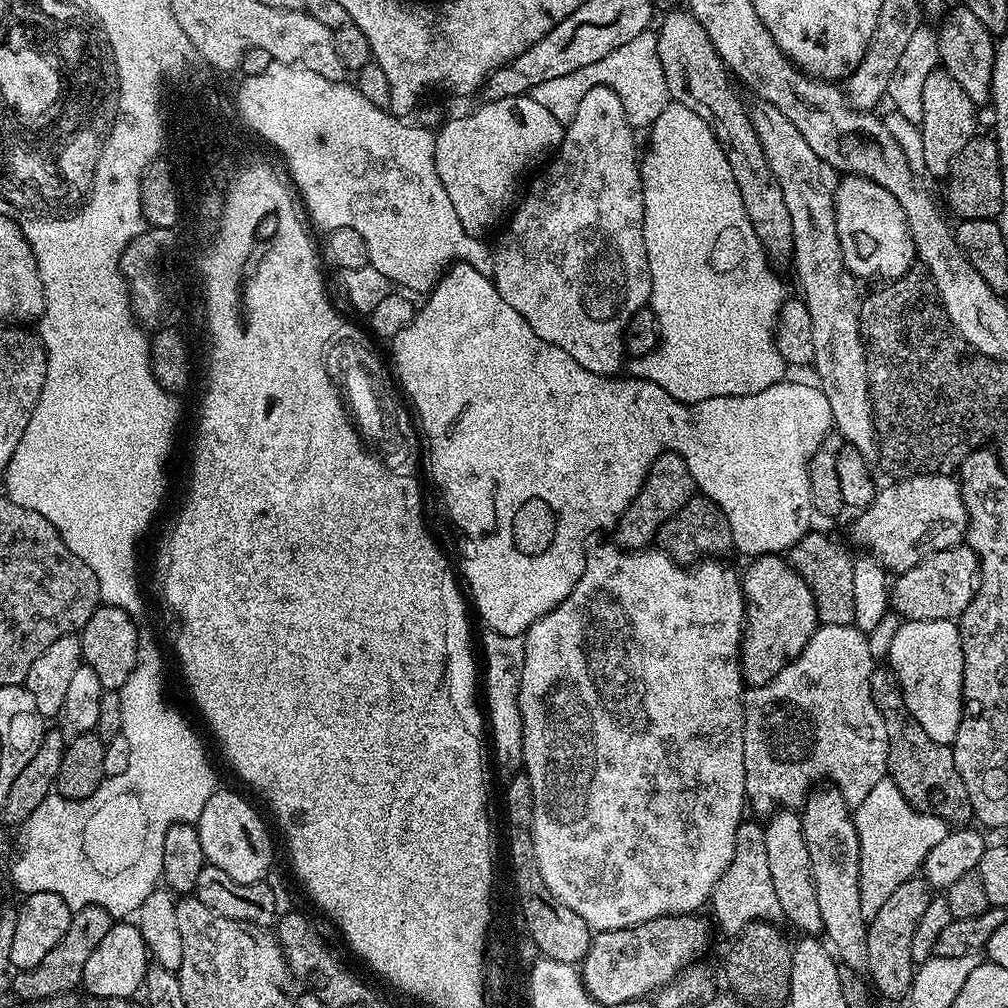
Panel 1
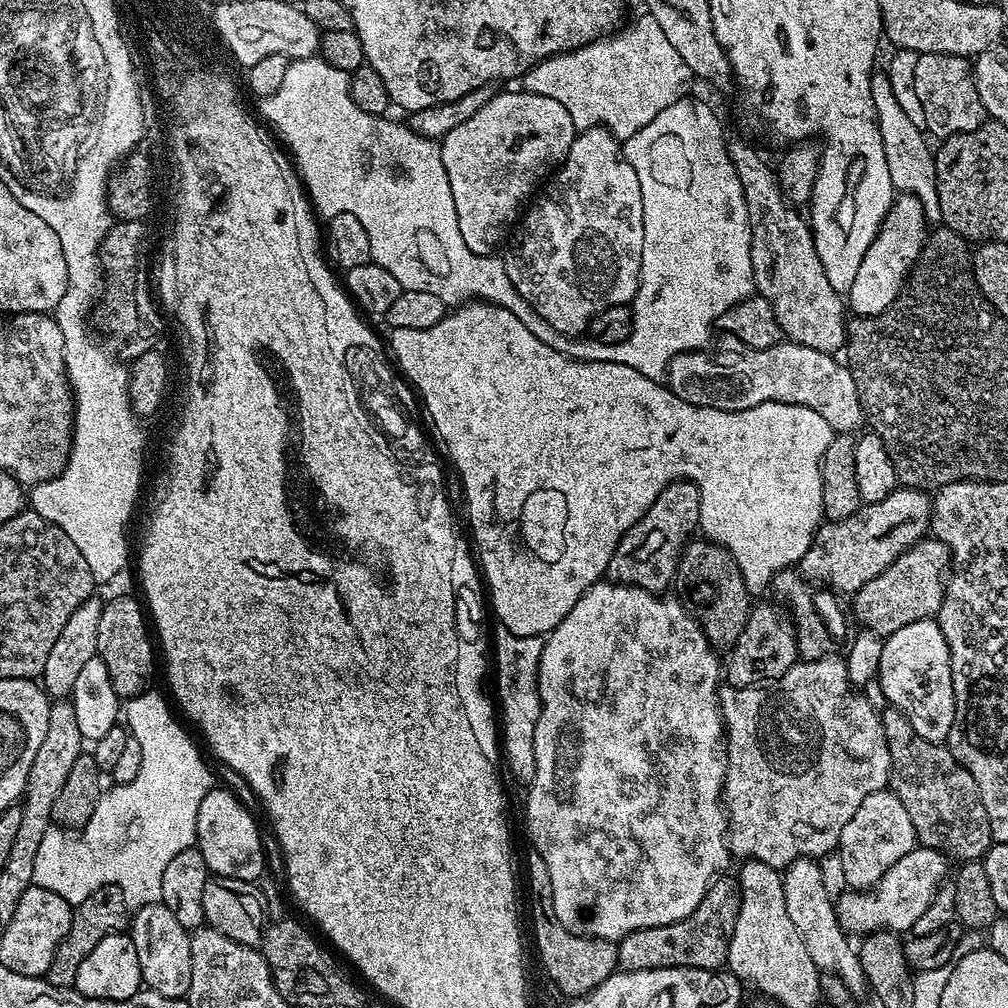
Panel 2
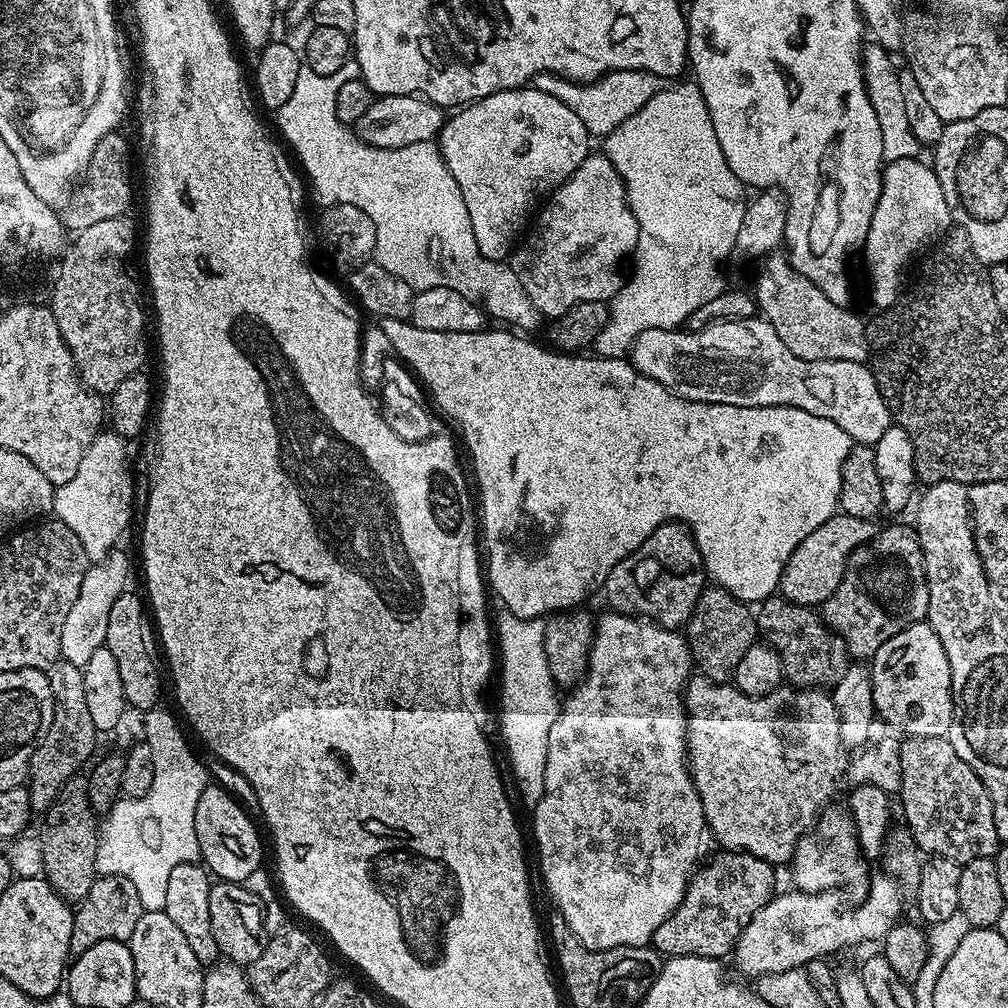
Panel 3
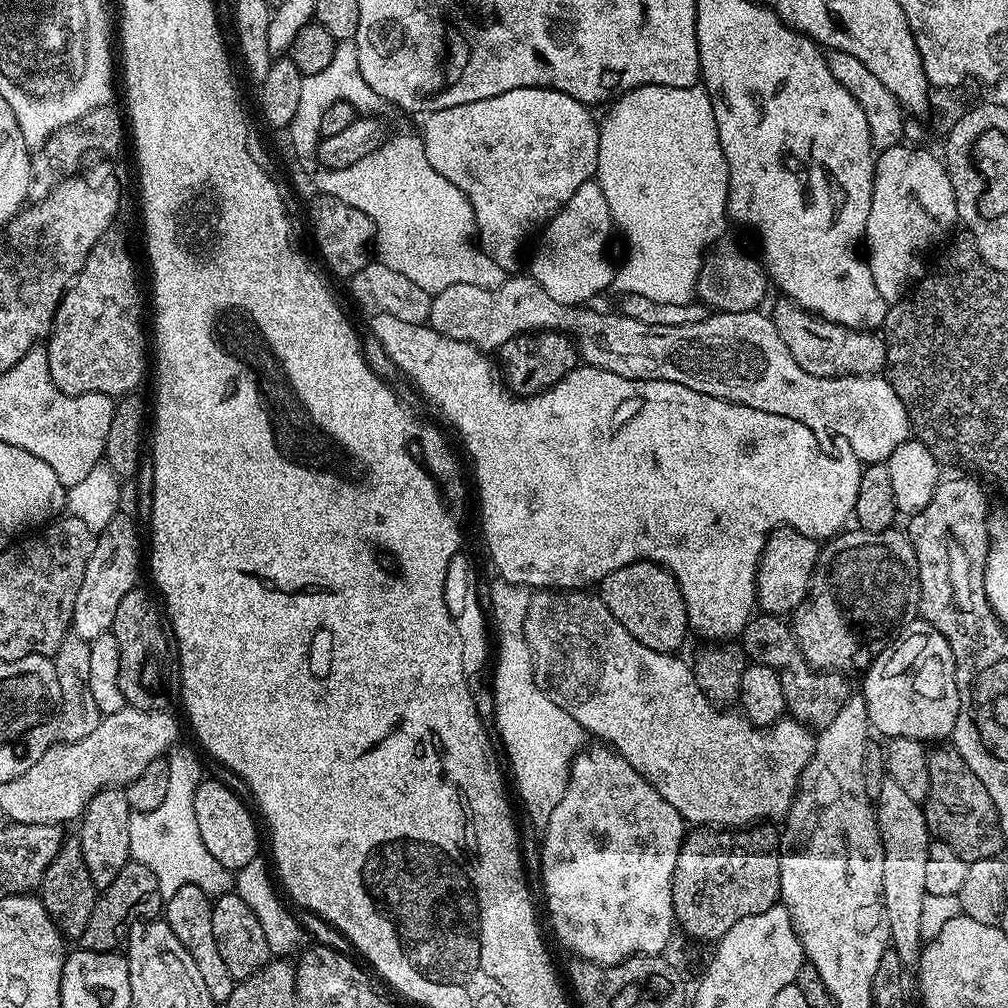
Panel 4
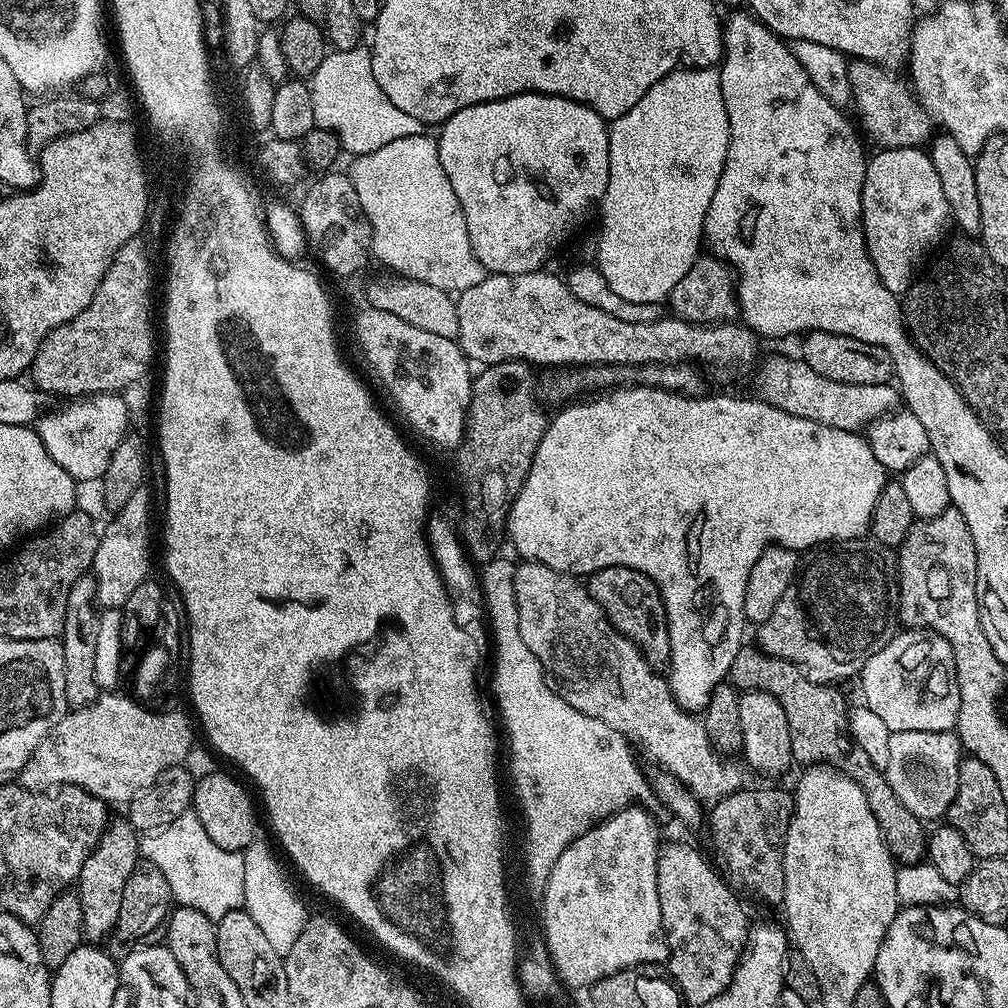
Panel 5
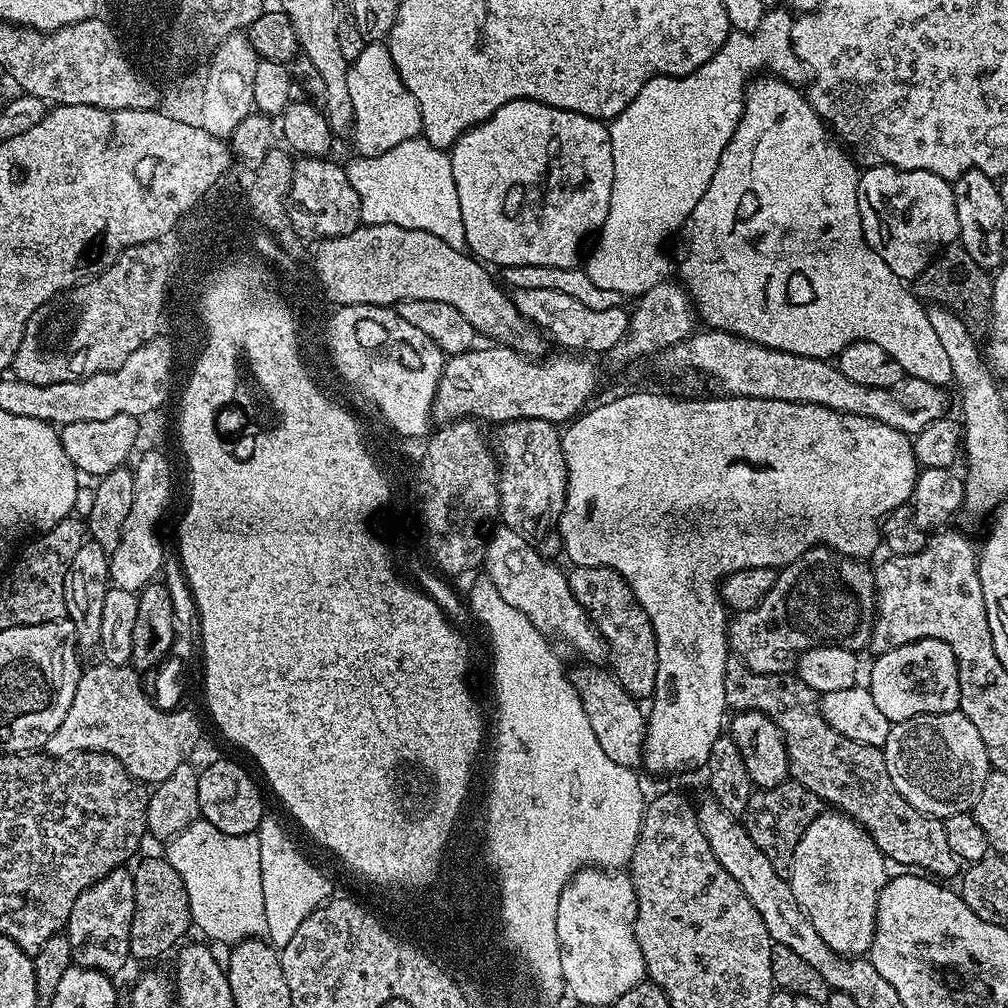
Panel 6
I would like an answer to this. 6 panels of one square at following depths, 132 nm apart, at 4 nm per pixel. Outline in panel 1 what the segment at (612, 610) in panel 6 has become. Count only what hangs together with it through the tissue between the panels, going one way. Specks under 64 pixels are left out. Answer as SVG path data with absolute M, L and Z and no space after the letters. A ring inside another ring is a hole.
M664 452L648 467L648 476L640 492L630 502L614 529L615 543L625 550L644 550L657 539L660 528L694 495L692 475L688 464L677 452Z

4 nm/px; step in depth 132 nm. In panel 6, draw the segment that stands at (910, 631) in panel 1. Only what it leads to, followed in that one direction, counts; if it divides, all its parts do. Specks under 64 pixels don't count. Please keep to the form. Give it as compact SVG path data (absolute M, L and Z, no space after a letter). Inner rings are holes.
M919 640L906 648L895 648L879 653L872 664L866 687L878 710L893 724L918 714L950 712L959 709L960 683L954 650L946 642Z

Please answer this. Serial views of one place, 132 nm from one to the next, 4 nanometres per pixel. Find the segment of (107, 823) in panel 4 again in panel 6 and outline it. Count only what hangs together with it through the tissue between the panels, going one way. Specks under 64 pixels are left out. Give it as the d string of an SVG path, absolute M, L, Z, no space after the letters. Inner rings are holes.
M127 867L116 868L78 894L66 935L72 951L72 963L77 968L89 968L117 974L130 964L130 928L134 922L134 875Z

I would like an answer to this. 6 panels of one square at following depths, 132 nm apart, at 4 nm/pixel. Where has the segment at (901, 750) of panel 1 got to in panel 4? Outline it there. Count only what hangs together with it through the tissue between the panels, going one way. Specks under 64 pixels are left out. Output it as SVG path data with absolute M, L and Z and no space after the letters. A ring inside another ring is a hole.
M958 755L940 756L937 760L935 758L934 764L940 767L940 773L931 777L931 788L923 810L935 839L947 842L963 860L969 862L999 857L1000 851L1006 848L1006 841L1002 838L1000 818L990 794L986 794L986 786L978 782L976 775Z

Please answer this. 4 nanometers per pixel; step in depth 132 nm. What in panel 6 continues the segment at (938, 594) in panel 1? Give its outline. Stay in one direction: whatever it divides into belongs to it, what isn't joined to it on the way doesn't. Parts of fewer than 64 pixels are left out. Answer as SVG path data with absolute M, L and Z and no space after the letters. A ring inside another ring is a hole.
M827 546L809 548L794 562L785 564L777 571L774 586L770 586L770 594L766 594L766 598L762 598L762 602L758 602L758 606L754 606L754 610L737 612L729 619L728 647L731 655L738 657L750 670L754 670L758 674L778 674L779 672L792 672L797 667L801 652L805 652L807 648L818 648L821 644L837 644L838 647L849 648L854 653L859 653L860 648L867 649L872 643L872 628L876 624L876 581L873 569L867 568L864 564L867 563L860 558L842 558L840 553L832 551Z

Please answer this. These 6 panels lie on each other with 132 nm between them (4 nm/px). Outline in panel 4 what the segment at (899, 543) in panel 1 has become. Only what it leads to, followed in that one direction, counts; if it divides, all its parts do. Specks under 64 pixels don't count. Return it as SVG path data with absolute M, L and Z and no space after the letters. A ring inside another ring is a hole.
M781 526L769 534L756 571L756 603L761 613L784 618L795 612L812 590L812 575L820 550L821 545L813 537L793 528Z

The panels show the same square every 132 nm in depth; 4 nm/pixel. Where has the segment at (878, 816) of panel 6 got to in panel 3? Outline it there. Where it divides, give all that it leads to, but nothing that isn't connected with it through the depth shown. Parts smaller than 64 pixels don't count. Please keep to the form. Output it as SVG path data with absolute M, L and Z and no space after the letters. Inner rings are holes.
M773 594L759 605L755 618L763 643L780 655L784 680L789 685L828 690L842 682L842 674L846 674L850 663L848 648L844 639L824 623L816 608L807 608Z

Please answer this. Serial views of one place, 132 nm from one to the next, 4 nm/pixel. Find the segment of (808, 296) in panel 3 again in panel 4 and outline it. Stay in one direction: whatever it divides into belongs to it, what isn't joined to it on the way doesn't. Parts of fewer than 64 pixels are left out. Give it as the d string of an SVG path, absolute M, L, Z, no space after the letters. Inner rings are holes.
M787 298L770 309L770 315L782 342L786 342L786 350L794 357L794 362L806 370L806 374L814 374L818 378L834 378L835 376L875 376L886 368L888 348L884 344L883 335L863 328L847 328L813 316Z

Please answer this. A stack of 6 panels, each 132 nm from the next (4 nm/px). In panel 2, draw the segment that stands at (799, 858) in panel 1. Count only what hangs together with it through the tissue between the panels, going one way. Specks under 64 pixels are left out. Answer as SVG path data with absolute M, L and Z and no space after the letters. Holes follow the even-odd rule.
M812 858L796 860L783 869L784 897L786 914L790 914L798 934L802 934L802 943L806 945L806 954L814 966L838 974L842 982L850 989L850 994L858 998L869 991L868 979L864 977L859 951L851 944L849 933L844 931L840 919L836 917L836 905L833 893L828 893L828 884L824 881L824 872Z

